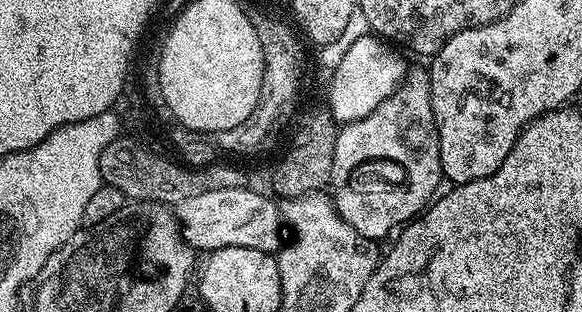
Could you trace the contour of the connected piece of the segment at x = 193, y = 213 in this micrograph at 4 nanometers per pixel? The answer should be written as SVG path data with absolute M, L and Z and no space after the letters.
M222 189L221 191L205 191L201 195L187 197L178 202L177 216L183 238L196 251L210 251L221 247L253 247L257 251L278 254L285 241L285 229L281 224L281 209L274 205L272 198L258 194L251 189Z

